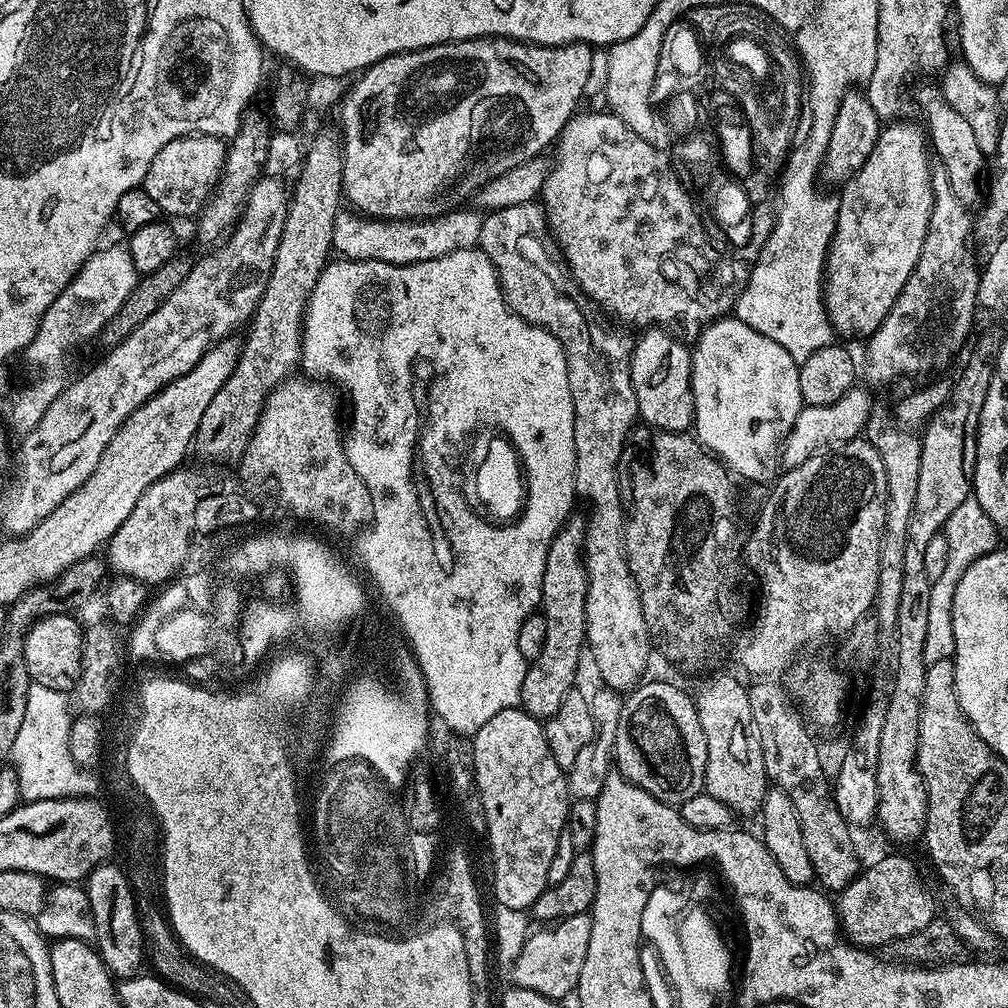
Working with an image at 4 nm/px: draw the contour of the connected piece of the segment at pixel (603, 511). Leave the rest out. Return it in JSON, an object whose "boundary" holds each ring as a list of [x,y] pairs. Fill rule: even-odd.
{"boundary":[[[539,203],[522,206],[506,206],[497,212],[488,212],[480,221],[480,251],[490,258],[500,280],[500,293],[510,311],[521,316],[528,324],[545,328],[562,346],[568,363],[570,394],[574,402],[574,446],[576,447],[576,494],[588,503],[588,516],[584,529],[582,555],[588,571],[586,594],[586,648],[592,652],[596,672],[601,676],[603,687],[627,694],[645,679],[648,655],[654,652],[654,644],[648,635],[646,618],[642,614],[640,592],[628,569],[628,557],[624,554],[624,525],[626,508],[620,505],[620,484],[616,481],[616,463],[624,452],[628,431],[638,424],[640,411],[638,398],[632,385],[632,353],[630,340],[624,336],[611,336],[600,325],[601,317],[595,307],[585,303],[586,297],[566,275],[565,269],[552,261],[548,248],[540,235],[549,231],[544,209]]]}

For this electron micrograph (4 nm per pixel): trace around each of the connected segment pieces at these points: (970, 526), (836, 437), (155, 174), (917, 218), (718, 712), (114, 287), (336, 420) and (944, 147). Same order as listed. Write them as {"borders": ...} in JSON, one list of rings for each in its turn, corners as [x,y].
{"borders":[[[[970,495],[966,498],[966,502],[962,502],[962,506],[954,509],[954,514],[950,514],[950,518],[945,522],[942,544],[943,540],[944,565],[941,566],[940,573],[938,571],[935,573],[930,590],[930,611],[924,647],[924,660],[928,665],[943,660],[952,660],[955,657],[954,590],[958,590],[958,582],[962,582],[962,574],[966,574],[966,570],[970,570],[970,566],[978,562],[978,558],[996,551],[1002,537],[996,531],[990,514],[982,510],[975,495]]],[[[853,386],[848,392],[830,405],[810,405],[801,407],[798,418],[784,440],[782,460],[788,468],[806,462],[806,458],[815,456],[833,446],[839,446],[857,439],[868,424],[868,415],[872,412],[872,400],[869,389],[864,386]]],[[[177,136],[154,154],[154,162],[150,162],[150,170],[146,170],[142,185],[144,192],[158,202],[161,213],[195,217],[220,181],[227,152],[225,141],[218,136]]],[[[892,122],[881,131],[870,158],[848,179],[839,193],[840,209],[828,258],[824,262],[824,309],[833,329],[844,336],[867,338],[882,326],[886,314],[894,306],[906,278],[914,270],[922,254],[922,242],[926,238],[926,226],[932,209],[932,176],[926,152],[926,136],[910,122]]],[[[720,676],[712,680],[700,693],[695,693],[696,709],[700,711],[702,734],[706,734],[706,774],[704,775],[704,791],[710,793],[718,802],[726,802],[726,806],[737,817],[752,816],[759,813],[762,802],[766,798],[770,781],[766,774],[766,766],[762,762],[762,738],[758,738],[758,725],[750,711],[748,688],[740,685],[732,676]]],[[[112,244],[96,249],[83,264],[66,289],[50,304],[39,323],[38,332],[26,349],[27,356],[38,364],[52,364],[76,344],[103,331],[110,318],[118,312],[126,295],[130,294],[140,277],[127,245]]],[[[288,378],[283,382],[277,384],[274,391],[268,396],[268,400],[264,403],[264,409],[262,410],[262,414],[260,415],[260,421],[256,423],[256,428],[252,431],[252,437],[250,438],[250,442],[246,446],[246,450],[244,451],[244,457],[240,459],[240,463],[238,465],[238,471],[240,471],[240,476],[244,480],[265,480],[266,483],[272,484],[272,488],[276,491],[276,496],[278,499],[284,503],[284,508],[289,512],[292,516],[297,516],[300,520],[309,520],[312,524],[321,524],[324,528],[333,528],[336,532],[356,532],[360,527],[371,525],[372,522],[372,499],[370,498],[370,490],[366,490],[366,486],[362,482],[362,478],[358,478],[358,474],[354,470],[354,466],[350,466],[350,462],[348,461],[348,454],[346,451],[345,441],[342,439],[342,432],[340,436],[340,404],[336,401],[336,396],[331,392],[330,389],[327,388],[324,384],[319,384],[319,379],[316,378],[305,378],[306,380],[294,380],[294,378]]],[[[939,91],[919,93],[918,104],[924,108],[925,120],[928,122],[926,127],[926,136],[930,141],[930,148],[936,151],[939,167],[946,170],[946,178],[950,178],[950,190],[954,190],[958,202],[969,206],[975,206],[982,200],[982,180],[980,184],[980,175],[985,175],[986,157],[982,150],[978,150],[978,142],[974,139],[974,129],[966,122],[966,118],[958,115],[958,110],[951,108],[949,104],[944,103],[944,97]]]]}

